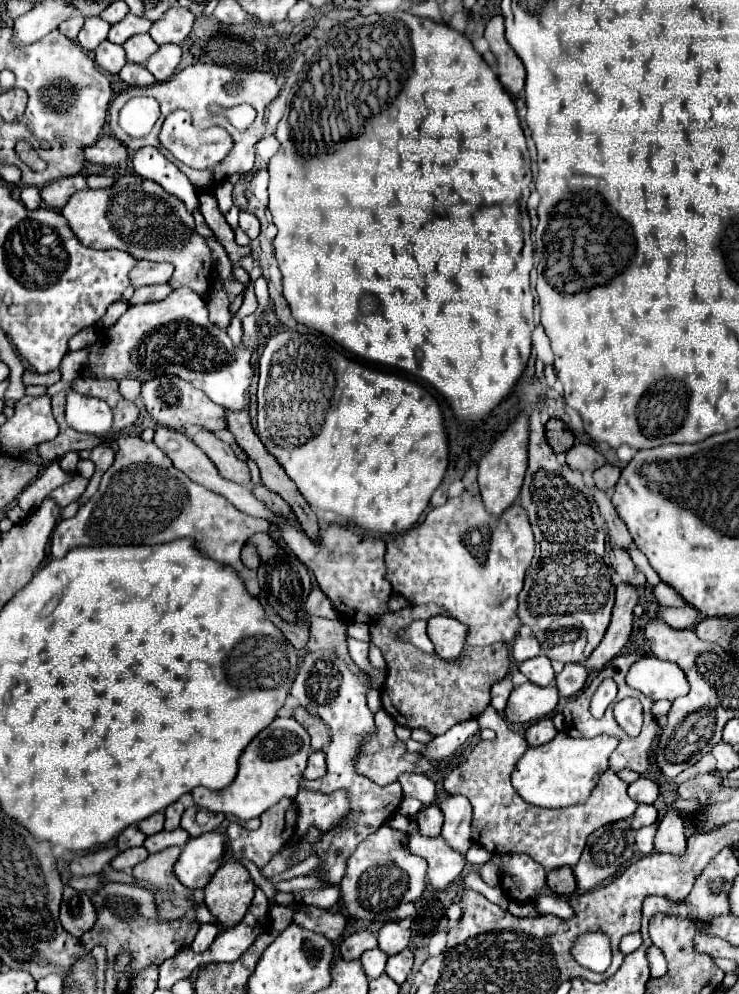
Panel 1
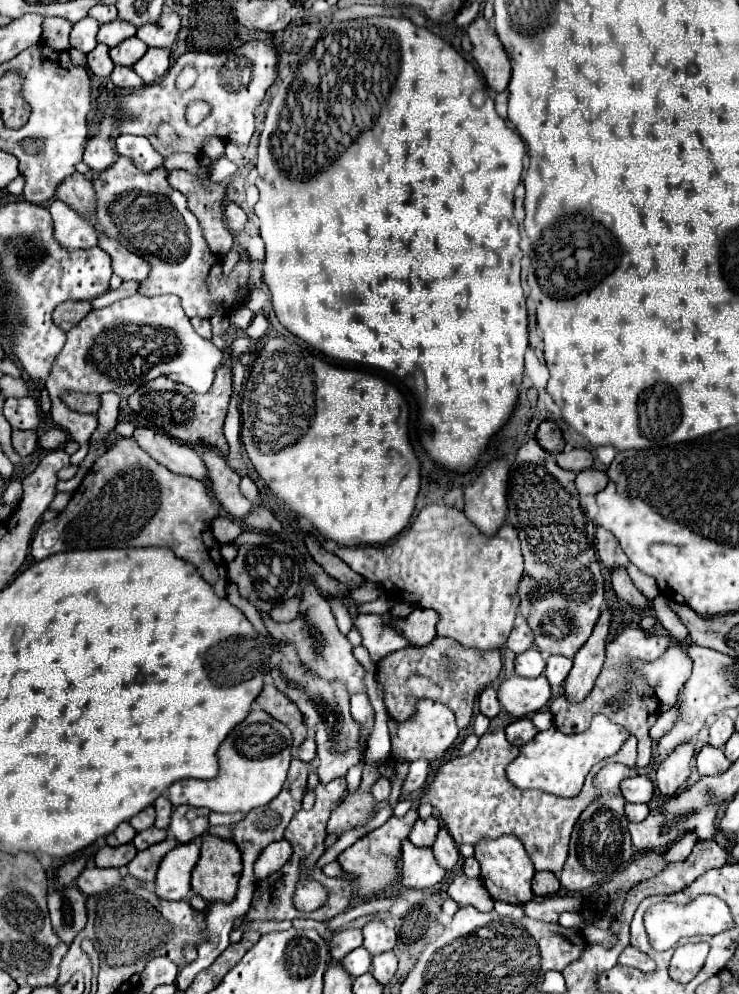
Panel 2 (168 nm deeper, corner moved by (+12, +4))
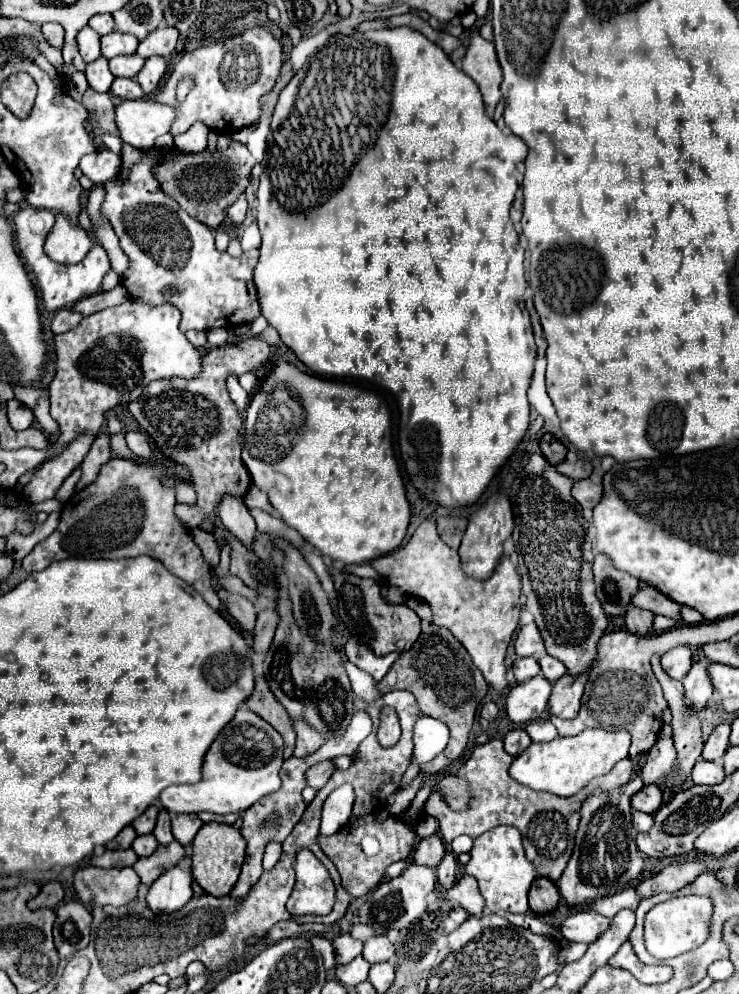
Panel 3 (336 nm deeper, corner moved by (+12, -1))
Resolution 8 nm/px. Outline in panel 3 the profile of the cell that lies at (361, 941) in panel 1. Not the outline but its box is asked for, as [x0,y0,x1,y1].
[333,934,363,964]

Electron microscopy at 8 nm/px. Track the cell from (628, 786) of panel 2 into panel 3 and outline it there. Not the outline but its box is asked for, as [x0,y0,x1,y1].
[631,784,663,814]

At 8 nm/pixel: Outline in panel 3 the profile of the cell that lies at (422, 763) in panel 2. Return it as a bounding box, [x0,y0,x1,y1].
[413,718,449,766]

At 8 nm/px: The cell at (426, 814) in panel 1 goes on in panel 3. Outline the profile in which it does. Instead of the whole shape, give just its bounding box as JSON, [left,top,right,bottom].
[413,834,445,868]

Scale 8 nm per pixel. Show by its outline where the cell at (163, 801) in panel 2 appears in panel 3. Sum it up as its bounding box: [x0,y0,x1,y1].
[153,808,173,844]

